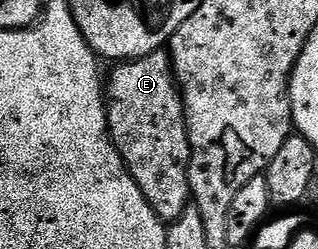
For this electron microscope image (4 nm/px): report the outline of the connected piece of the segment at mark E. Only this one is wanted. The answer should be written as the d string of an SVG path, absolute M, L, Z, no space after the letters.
M162 49L142 59L118 62L114 67L117 68L107 75L109 136L135 185L139 185L143 197L147 197L151 209L166 224L173 223L191 206L189 130L185 124L185 104L181 101L181 88L177 86L177 77L173 73L173 61L169 58L168 50Z

